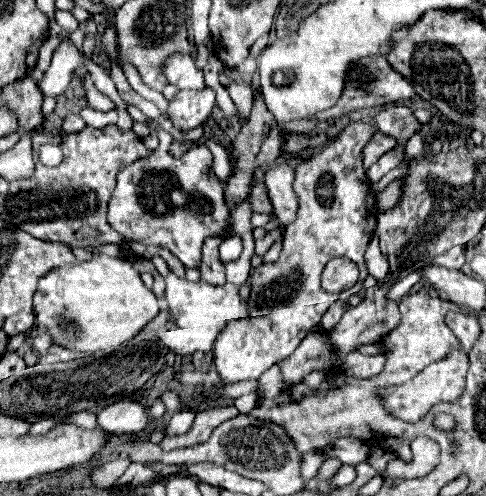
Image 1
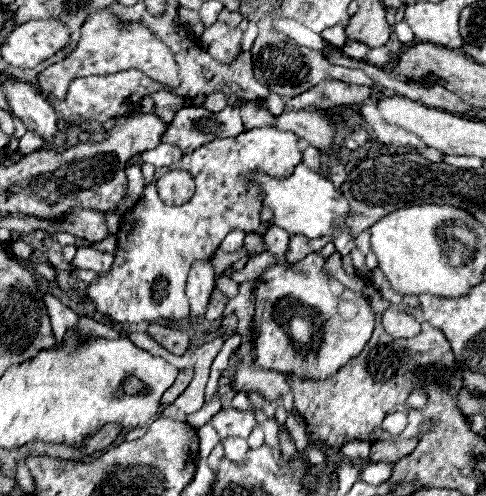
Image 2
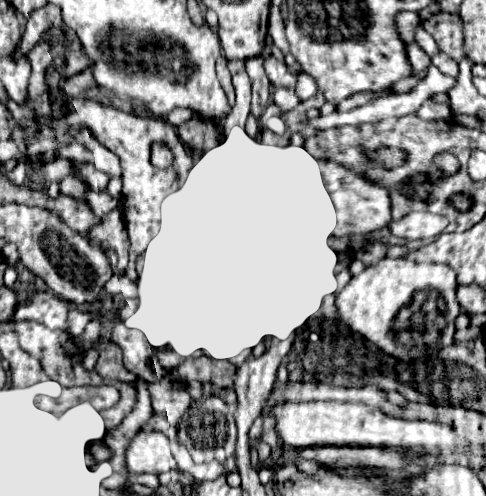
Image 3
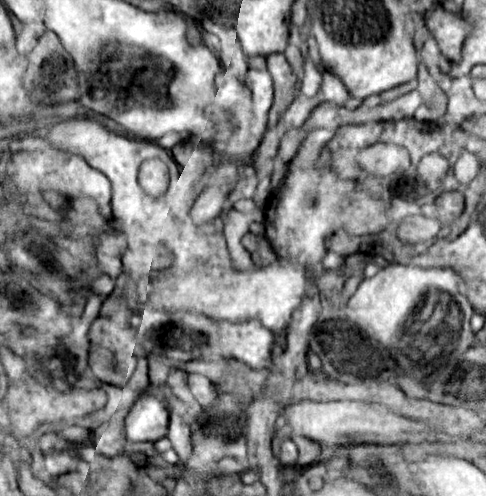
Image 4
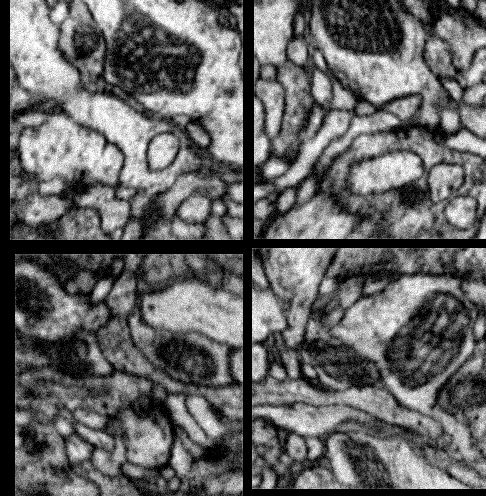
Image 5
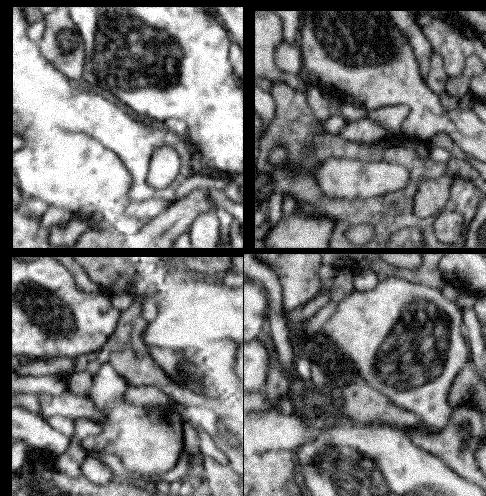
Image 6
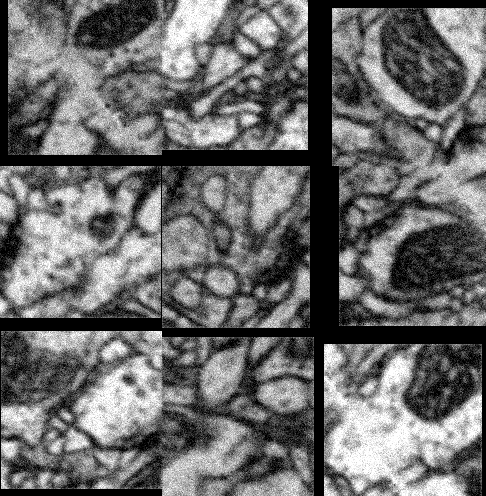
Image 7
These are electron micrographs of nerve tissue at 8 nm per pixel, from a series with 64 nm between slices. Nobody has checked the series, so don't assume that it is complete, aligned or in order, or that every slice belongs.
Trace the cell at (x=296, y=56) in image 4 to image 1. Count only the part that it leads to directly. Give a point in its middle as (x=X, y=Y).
(x=187, y=110)

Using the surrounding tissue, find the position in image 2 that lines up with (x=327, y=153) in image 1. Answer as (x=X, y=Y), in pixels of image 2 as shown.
(x=145, y=312)

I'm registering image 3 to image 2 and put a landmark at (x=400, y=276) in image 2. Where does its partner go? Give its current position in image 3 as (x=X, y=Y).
(x=391, y=264)

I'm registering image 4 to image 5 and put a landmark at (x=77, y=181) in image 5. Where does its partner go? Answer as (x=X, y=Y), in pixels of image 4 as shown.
(x=63, y=205)

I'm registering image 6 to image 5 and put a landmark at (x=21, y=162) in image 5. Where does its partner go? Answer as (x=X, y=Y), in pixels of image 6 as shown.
(x=24, y=183)

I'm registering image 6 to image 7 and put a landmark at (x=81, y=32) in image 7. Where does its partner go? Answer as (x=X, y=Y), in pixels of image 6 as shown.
(x=70, y=341)

